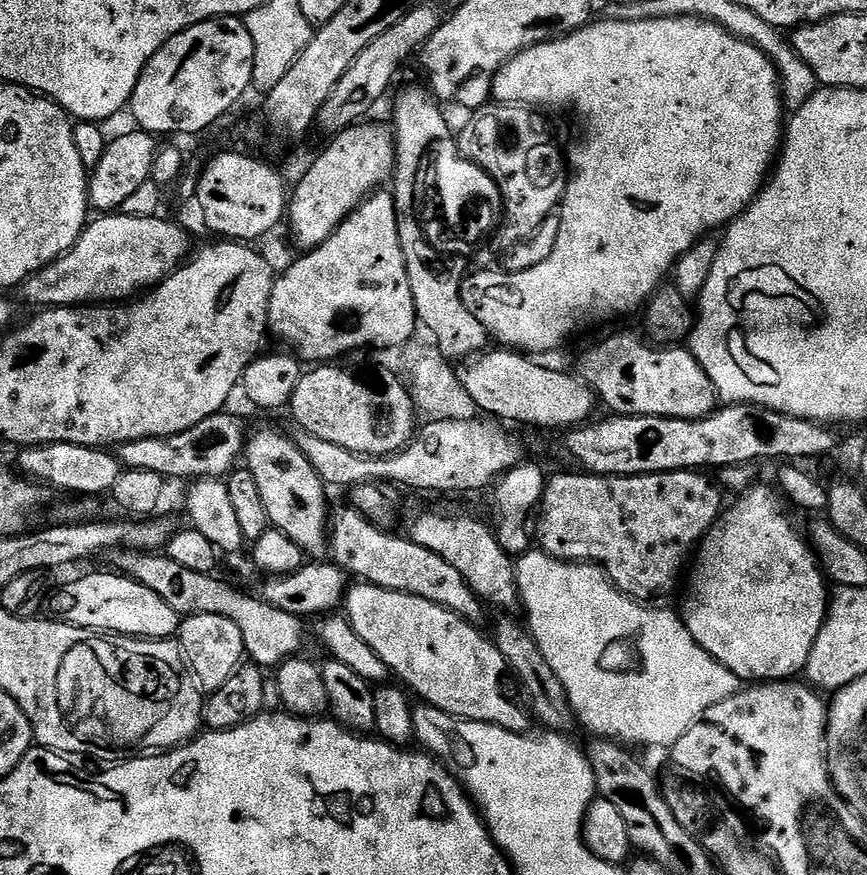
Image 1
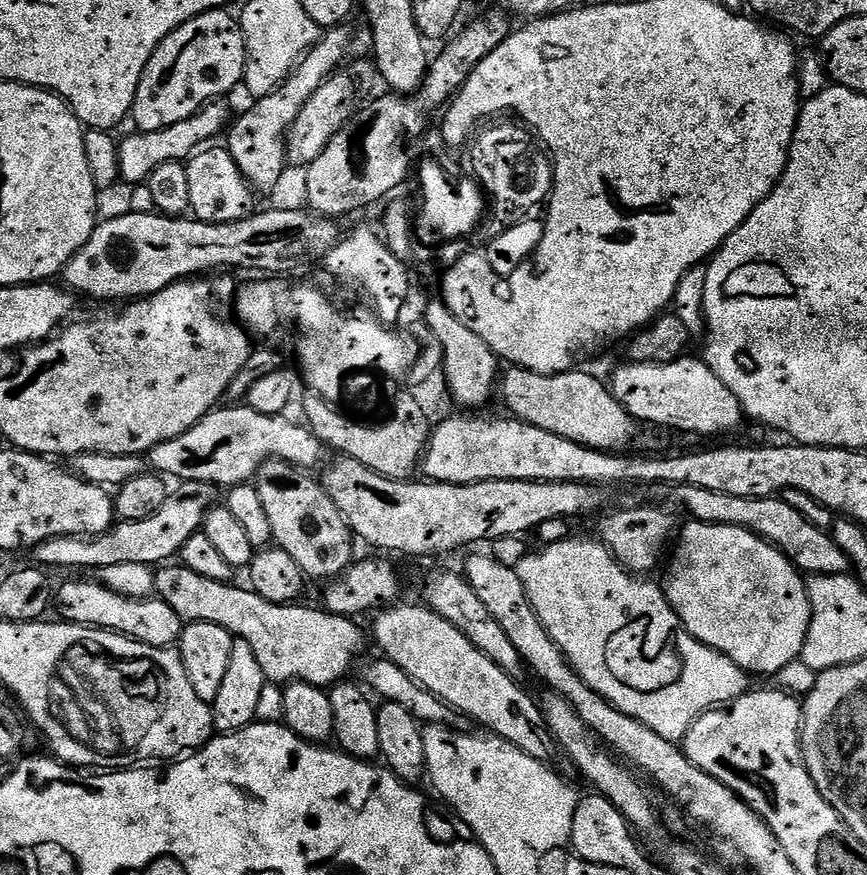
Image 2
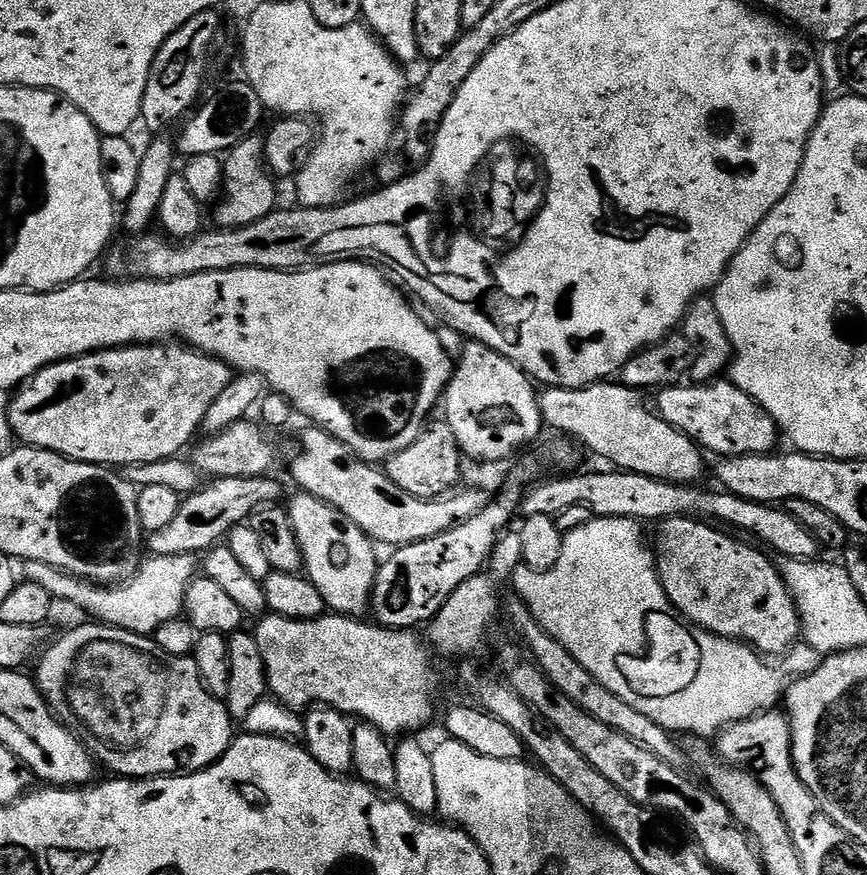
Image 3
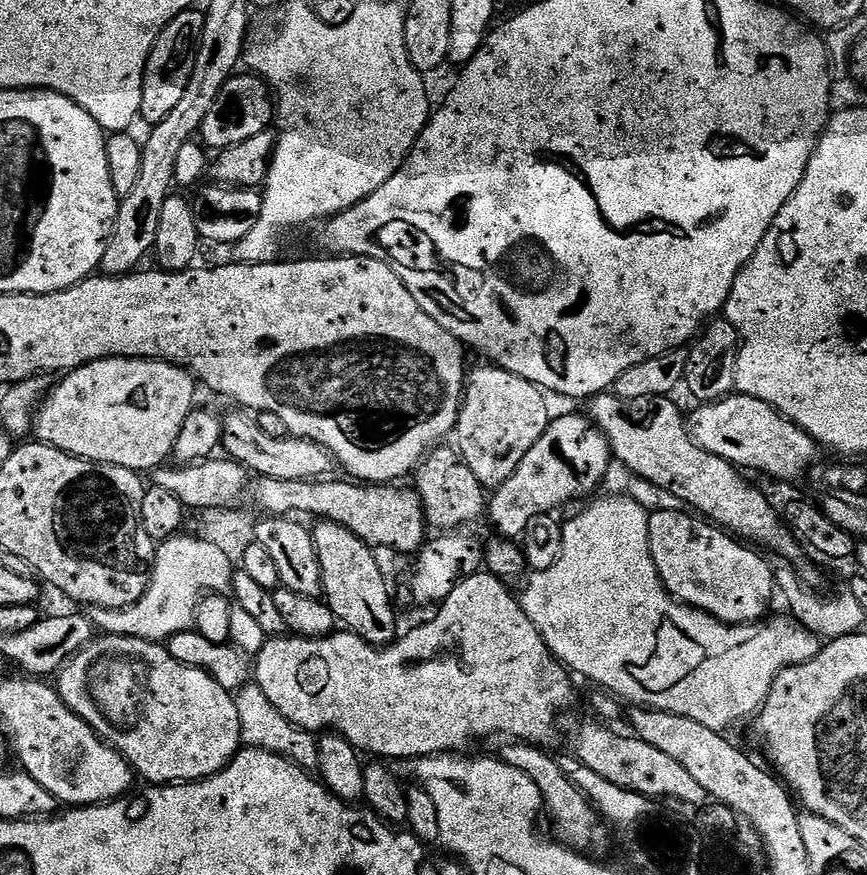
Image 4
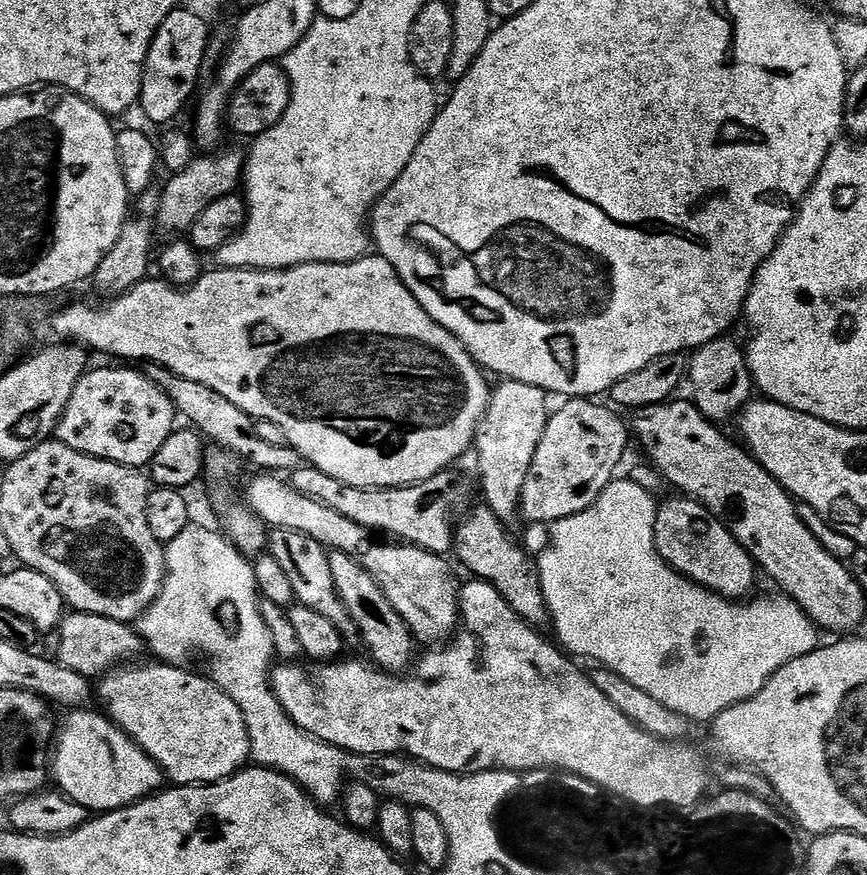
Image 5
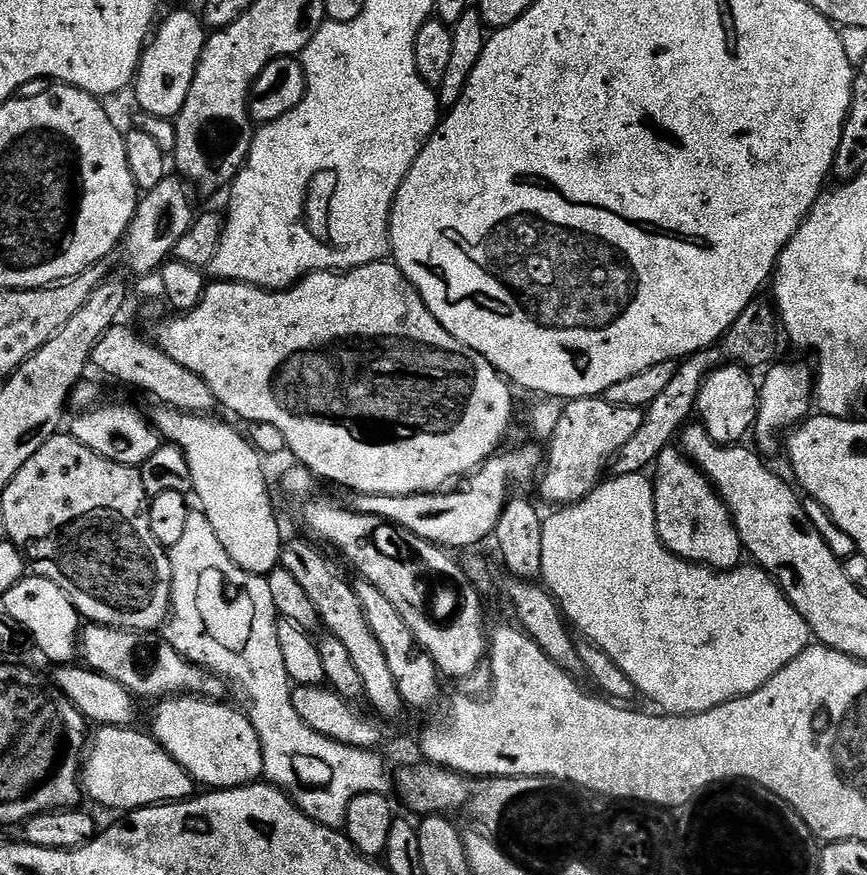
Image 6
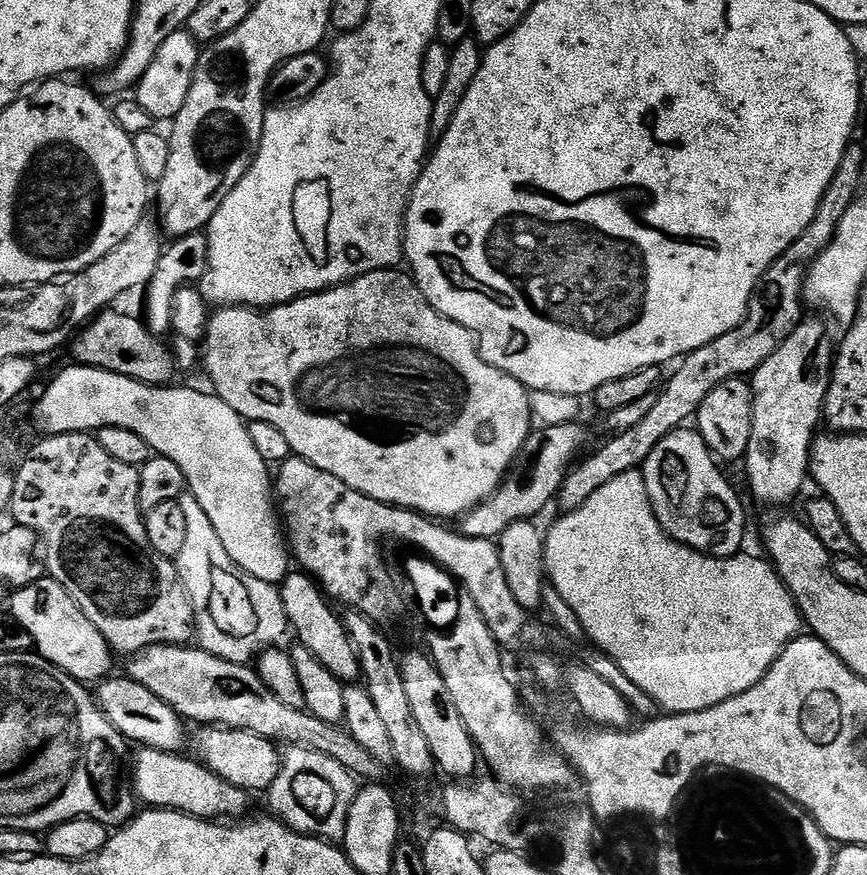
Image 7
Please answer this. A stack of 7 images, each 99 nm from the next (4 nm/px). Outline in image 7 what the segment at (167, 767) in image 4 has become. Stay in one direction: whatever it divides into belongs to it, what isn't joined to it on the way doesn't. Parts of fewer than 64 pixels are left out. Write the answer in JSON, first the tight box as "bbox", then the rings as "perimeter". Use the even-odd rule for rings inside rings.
{"bbox":[194,726,281,794],"perimeter":[[[204,726],[194,736],[199,759],[207,764],[210,771],[218,774],[226,782],[244,789],[249,794],[263,793],[274,782],[280,769],[281,753],[276,753],[277,745],[265,736],[253,732],[243,732],[233,728]]]}

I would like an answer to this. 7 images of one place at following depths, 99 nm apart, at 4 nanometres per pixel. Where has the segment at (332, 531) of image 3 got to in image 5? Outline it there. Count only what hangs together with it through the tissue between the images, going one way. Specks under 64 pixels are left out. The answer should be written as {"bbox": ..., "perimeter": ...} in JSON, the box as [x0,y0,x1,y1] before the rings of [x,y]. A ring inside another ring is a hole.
{"bbox":[330,552,418,674],"perimeter":[[[341,552],[331,553],[330,570],[334,573],[334,586],[350,618],[354,618],[358,626],[363,647],[368,647],[368,652],[372,655],[371,663],[389,674],[407,673],[414,663],[418,644],[406,622],[402,622],[398,610],[394,610],[394,606],[390,606],[390,601],[386,599],[386,594],[382,594],[382,586],[378,586],[378,582],[370,578],[367,570],[353,556]]]}

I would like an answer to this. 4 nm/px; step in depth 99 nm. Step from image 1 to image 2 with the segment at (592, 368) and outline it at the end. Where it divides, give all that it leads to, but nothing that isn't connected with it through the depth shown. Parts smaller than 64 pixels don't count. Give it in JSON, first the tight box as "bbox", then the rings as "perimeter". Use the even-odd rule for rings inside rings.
{"bbox":[610,359,746,436],"perimeter":[[[688,359],[669,364],[627,362],[610,379],[612,393],[638,422],[645,420],[660,428],[677,428],[680,432],[697,432],[700,436],[720,436],[734,431],[746,420],[738,398],[703,359]]]}

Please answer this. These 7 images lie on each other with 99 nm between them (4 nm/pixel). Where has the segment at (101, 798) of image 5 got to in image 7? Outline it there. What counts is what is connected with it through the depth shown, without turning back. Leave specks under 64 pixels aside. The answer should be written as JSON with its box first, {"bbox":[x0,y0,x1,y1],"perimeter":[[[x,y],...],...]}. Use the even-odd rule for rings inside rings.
{"bbox":[130,747,249,821],"perimeter":[[[141,747],[135,753],[134,767],[130,779],[134,791],[145,805],[156,810],[185,812],[187,816],[196,816],[200,820],[219,821],[221,818],[240,818],[248,808],[249,793],[223,780],[209,770],[207,764],[199,759],[187,760],[187,755],[163,752],[153,748]]]}

